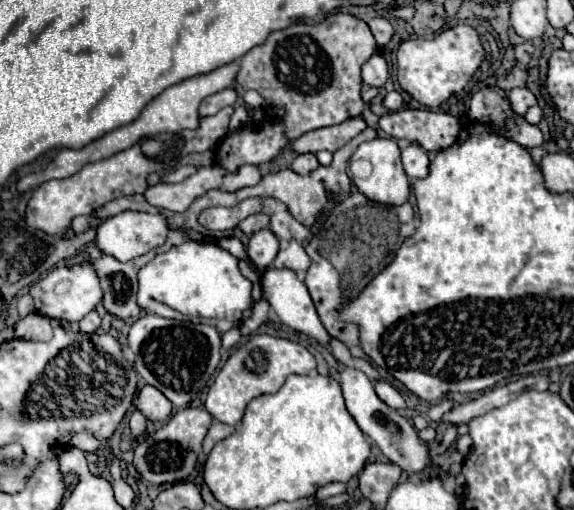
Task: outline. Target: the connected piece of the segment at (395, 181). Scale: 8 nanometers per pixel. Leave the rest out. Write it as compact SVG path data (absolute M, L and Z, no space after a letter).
M374 138L374 140L368 140L364 144L358 146L358 150L354 152L352 160L358 160L358 158L364 158L364 160L370 160L372 164L372 174L362 180L362 178L356 178L352 176L352 182L354 186L364 194L368 196L370 200L374 202L380 202L380 204L392 204L392 206L400 206L408 200L408 194L410 194L410 182L408 182L408 176L404 174L404 168L402 168L402 162L400 162L400 148L398 144L394 142L394 138Z

